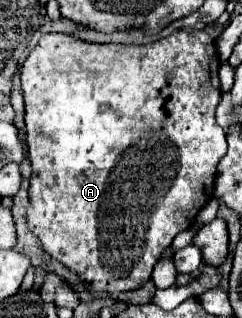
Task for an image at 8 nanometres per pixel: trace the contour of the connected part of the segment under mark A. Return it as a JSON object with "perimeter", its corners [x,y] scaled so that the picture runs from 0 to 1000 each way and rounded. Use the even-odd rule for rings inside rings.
{"perimeter":[[[752,88],[719,94],[702,113],[620,132],[595,145],[562,138],[397,138],[322,126],[298,107],[174,107],[165,132],[140,145],[107,195],[91,201],[83,252],[91,289],[107,321],[107,453],[116,453],[116,497],[132,516],[124,553],[124,648],[116,648],[116,704],[124,723],[165,748],[182,786],[273,830],[289,849],[314,849],[364,906],[405,925],[479,931],[512,912],[570,906],[595,881],[620,874],[636,830],[653,824],[669,786],[711,767],[719,742],[769,723],[826,654],[884,623],[884,566],[893,566],[893,522],[909,497],[934,484],[934,428],[909,390],[893,390],[893,333],[917,308],[909,252],[901,252],[909,182],[893,170],[893,132],[860,107],[851,88]]]}

